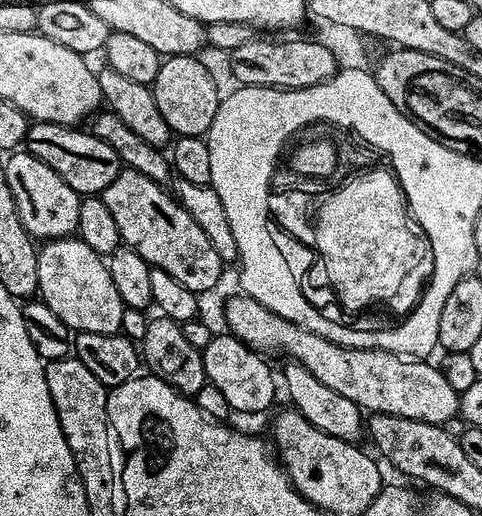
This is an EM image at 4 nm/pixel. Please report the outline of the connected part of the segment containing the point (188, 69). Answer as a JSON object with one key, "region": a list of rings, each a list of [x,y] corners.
{"region":[[[173,54],[165,57],[158,68],[158,76],[151,82],[154,104],[166,119],[173,135],[201,137],[207,135],[210,124],[222,101],[222,90],[216,87],[212,74],[200,63],[199,57],[190,54]]]}

